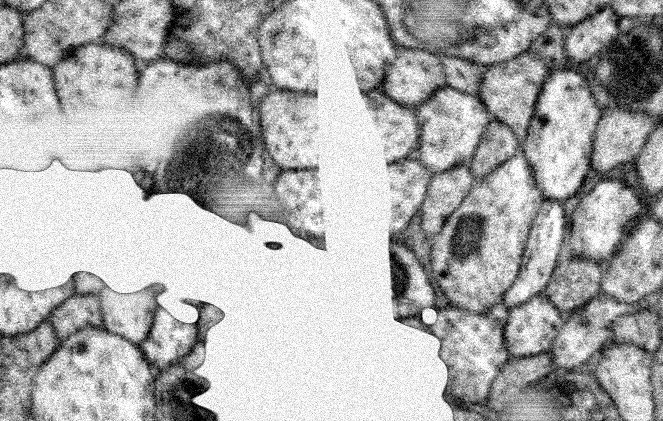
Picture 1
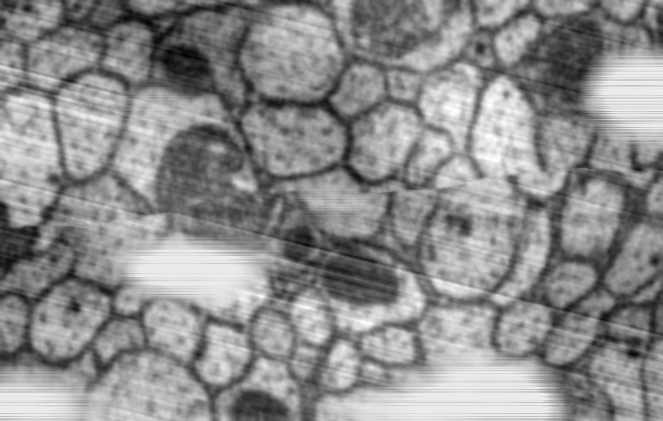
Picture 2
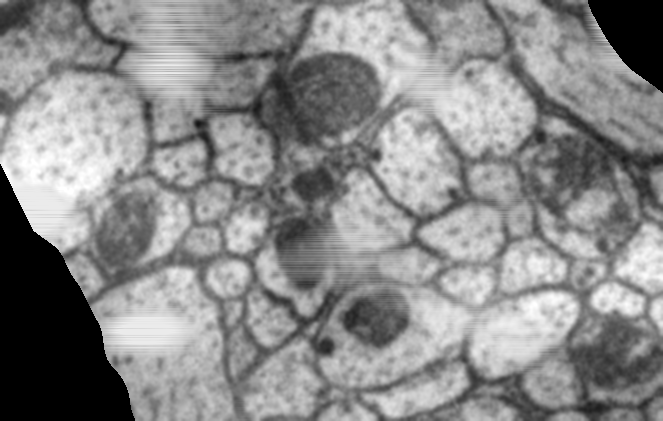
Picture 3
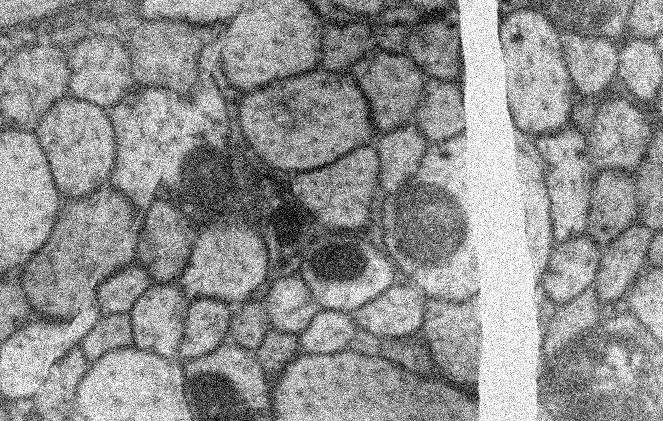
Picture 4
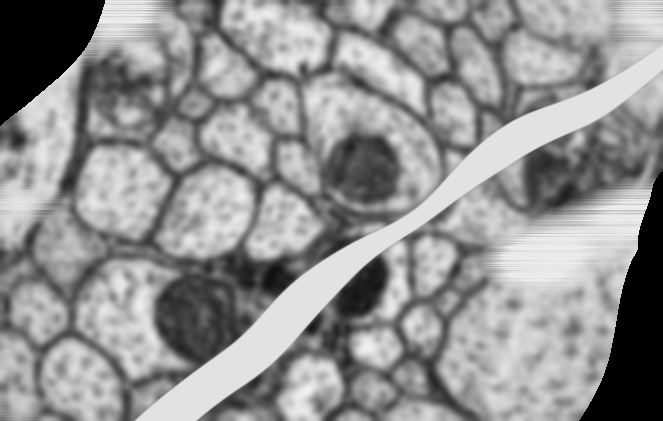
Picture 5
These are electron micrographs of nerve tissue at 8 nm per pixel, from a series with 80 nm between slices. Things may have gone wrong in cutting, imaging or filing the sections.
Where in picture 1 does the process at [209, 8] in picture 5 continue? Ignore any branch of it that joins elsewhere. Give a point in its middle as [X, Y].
[550, 47]

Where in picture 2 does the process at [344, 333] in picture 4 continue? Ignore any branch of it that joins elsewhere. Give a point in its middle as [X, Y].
[340, 371]

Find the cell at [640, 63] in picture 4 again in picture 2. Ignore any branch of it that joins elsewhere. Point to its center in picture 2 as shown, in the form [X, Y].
[611, 163]

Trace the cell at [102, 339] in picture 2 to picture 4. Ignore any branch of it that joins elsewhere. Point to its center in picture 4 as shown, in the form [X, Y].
[109, 333]

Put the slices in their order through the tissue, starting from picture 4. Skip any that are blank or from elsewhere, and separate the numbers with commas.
4, 5, 3, 1, 2

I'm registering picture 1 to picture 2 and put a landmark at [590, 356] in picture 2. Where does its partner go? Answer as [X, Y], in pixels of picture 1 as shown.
[597, 366]

